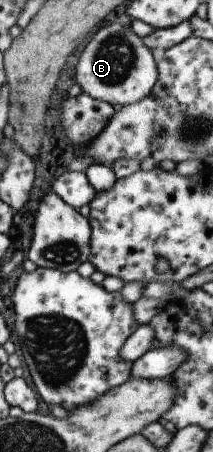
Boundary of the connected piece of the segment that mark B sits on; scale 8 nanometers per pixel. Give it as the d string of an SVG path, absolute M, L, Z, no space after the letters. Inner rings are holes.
M116 20L106 23L105 26L101 25L79 55L75 66L75 81L81 91L109 105L124 106L143 99L151 91L157 76L157 66L151 56L151 50L143 45L140 37L133 34L130 25L127 28L122 27Z

